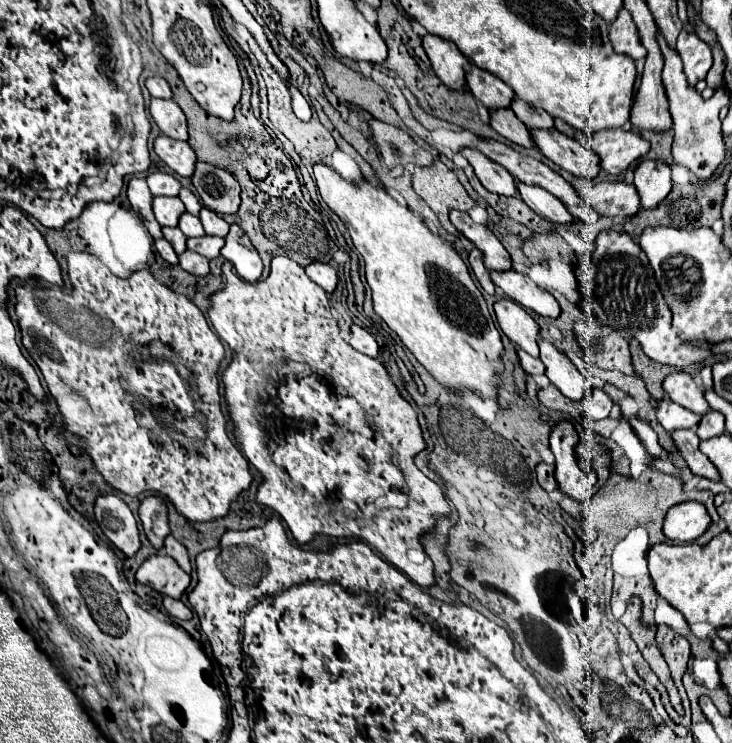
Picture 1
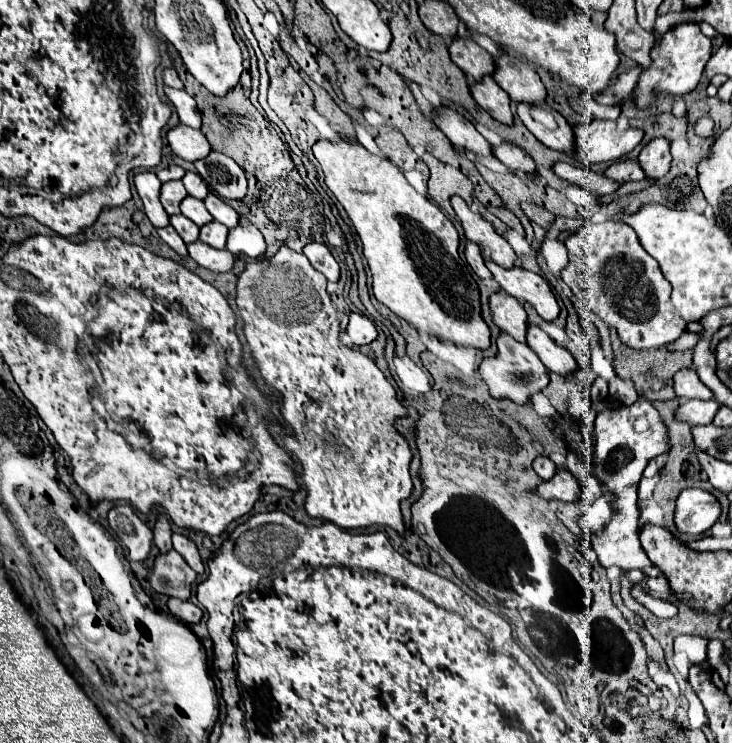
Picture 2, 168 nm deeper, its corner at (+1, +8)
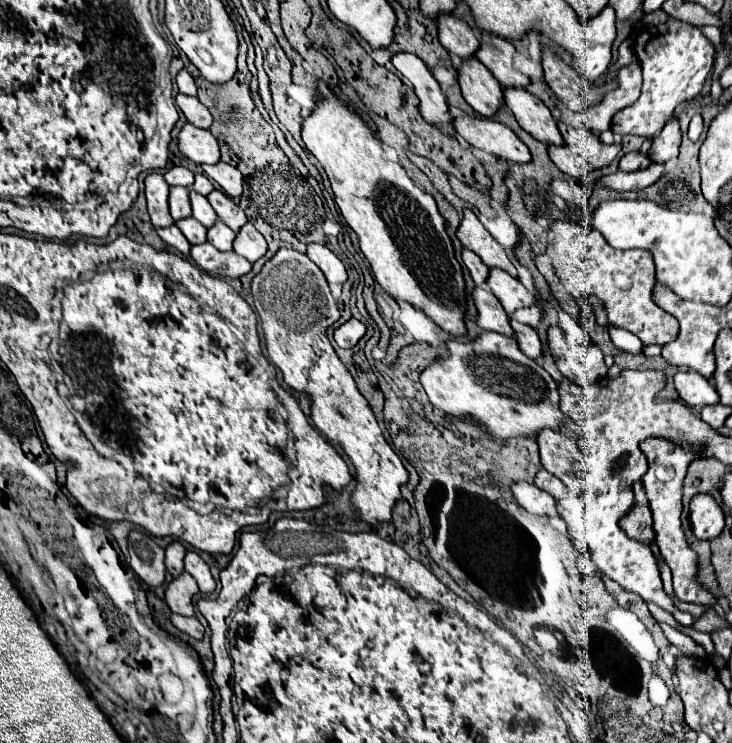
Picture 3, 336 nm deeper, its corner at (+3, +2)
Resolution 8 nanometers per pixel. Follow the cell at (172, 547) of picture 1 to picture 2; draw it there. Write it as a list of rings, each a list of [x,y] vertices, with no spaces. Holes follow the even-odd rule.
[[[173,534],[173,548],[185,558],[185,562],[197,572],[197,574],[203,574],[205,572],[205,566],[201,562],[201,556],[199,556],[199,550],[195,546],[193,540],[189,540],[187,536],[183,534]]]

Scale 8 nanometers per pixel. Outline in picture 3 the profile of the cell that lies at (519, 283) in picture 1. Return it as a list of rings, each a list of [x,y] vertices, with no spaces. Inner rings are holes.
[[[495,268],[489,272],[487,284],[491,292],[499,298],[505,312],[511,316],[517,308],[527,308],[535,304],[535,296],[519,282],[519,278],[509,276],[507,272]]]

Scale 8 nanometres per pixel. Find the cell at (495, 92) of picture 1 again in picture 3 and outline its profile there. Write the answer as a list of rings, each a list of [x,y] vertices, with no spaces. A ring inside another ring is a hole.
[[[441,14],[437,18],[437,26],[439,26],[439,42],[447,52],[463,60],[475,56],[479,48],[479,40],[465,22],[457,20],[451,14]]]

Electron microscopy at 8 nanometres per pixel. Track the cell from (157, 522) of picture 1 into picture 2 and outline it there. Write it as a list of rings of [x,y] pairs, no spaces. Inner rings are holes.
[[[159,516],[157,524],[153,528],[153,534],[155,534],[155,546],[159,548],[159,552],[167,554],[173,548],[173,544],[171,544],[171,534],[173,532],[171,532],[171,524],[165,516]]]

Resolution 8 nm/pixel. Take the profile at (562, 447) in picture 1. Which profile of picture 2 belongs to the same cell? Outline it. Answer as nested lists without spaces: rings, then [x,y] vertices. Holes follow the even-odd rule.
[[[559,470],[551,480],[539,482],[537,488],[531,490],[535,496],[545,500],[561,500],[561,502],[575,502],[579,492],[579,482],[565,470]]]

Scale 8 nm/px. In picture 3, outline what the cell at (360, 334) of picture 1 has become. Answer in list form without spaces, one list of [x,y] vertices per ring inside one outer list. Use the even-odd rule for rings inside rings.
[[[351,318],[351,320],[347,320],[343,326],[339,326],[335,330],[335,342],[341,348],[353,348],[365,336],[365,332],[367,332],[365,324]]]

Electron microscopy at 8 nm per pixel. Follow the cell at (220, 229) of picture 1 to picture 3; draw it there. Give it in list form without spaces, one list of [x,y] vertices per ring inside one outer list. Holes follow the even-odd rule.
[[[213,190],[213,192],[207,196],[207,200],[209,200],[209,204],[213,206],[217,218],[223,220],[233,232],[237,232],[237,230],[247,222],[245,212],[243,212],[229,196],[225,196],[223,192]]]

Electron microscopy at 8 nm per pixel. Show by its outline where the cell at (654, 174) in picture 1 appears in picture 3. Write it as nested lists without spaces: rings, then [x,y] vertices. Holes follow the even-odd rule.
[[[669,120],[665,124],[665,128],[653,138],[647,156],[649,156],[651,162],[665,164],[669,158],[675,158],[679,154],[679,144],[681,144],[679,122],[677,120]]]

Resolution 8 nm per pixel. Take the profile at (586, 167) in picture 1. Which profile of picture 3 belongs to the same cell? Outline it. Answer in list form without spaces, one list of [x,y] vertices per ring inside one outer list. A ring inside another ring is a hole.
[[[503,90],[505,104],[511,108],[517,124],[529,132],[535,140],[543,144],[561,146],[563,138],[557,128],[557,122],[553,120],[549,108],[529,94],[527,90]]]

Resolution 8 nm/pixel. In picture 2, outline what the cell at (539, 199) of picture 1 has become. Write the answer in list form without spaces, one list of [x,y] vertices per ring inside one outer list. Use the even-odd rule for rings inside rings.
[[[503,140],[499,146],[493,146],[493,154],[503,164],[507,164],[511,170],[519,170],[519,172],[525,172],[529,176],[535,174],[535,162],[533,162],[533,158],[523,148],[519,148],[513,142]]]

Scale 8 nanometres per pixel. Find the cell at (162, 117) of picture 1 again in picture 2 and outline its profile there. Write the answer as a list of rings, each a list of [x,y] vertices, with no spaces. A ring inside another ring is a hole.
[[[165,88],[167,100],[171,106],[177,110],[181,124],[187,124],[191,128],[201,128],[201,114],[197,110],[197,102],[193,96],[189,96],[185,90],[175,90],[175,88]]]

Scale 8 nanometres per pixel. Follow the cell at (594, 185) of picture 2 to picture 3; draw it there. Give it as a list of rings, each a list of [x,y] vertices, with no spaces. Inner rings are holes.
[[[651,164],[649,168],[641,170],[641,172],[615,172],[609,176],[603,176],[597,180],[597,186],[607,188],[607,190],[643,190],[647,186],[651,186],[653,182],[657,182],[663,174],[663,164]]]

